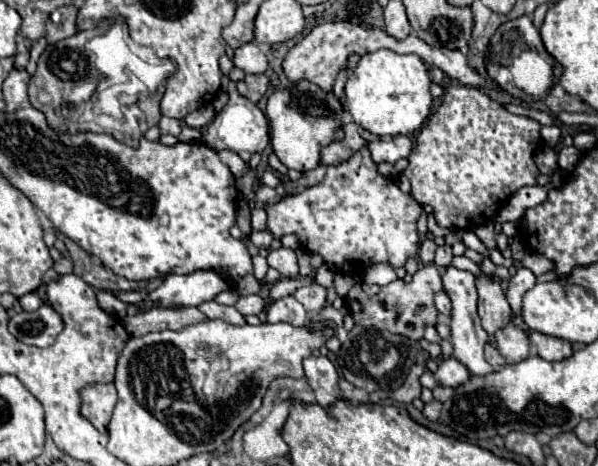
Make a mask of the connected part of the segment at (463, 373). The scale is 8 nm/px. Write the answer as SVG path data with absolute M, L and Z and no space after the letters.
M449 357L449 359L445 359L439 367L437 367L437 371L435 371L435 381L439 383L439 385L443 385L443 387L459 387L459 385L463 385L465 381L469 381L469 371L467 371L467 367L465 365L461 365L457 359L453 359L453 357Z

